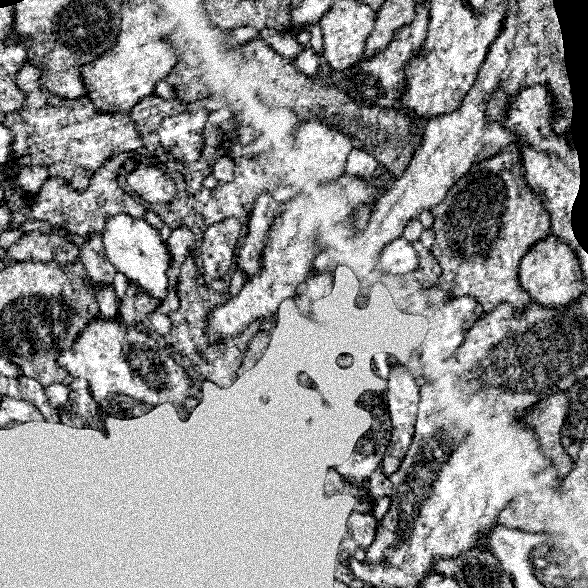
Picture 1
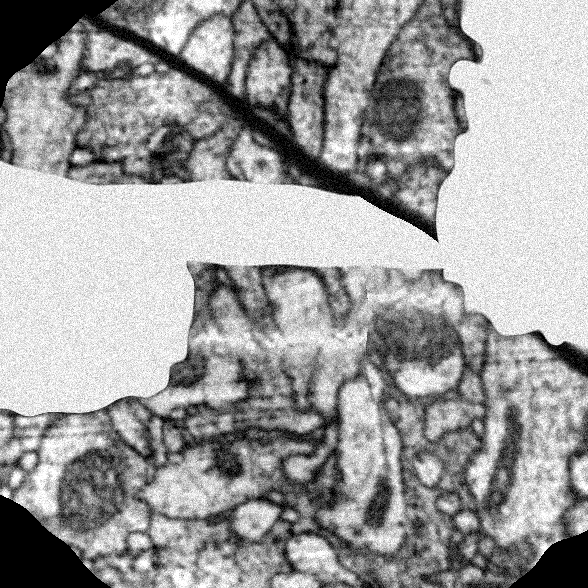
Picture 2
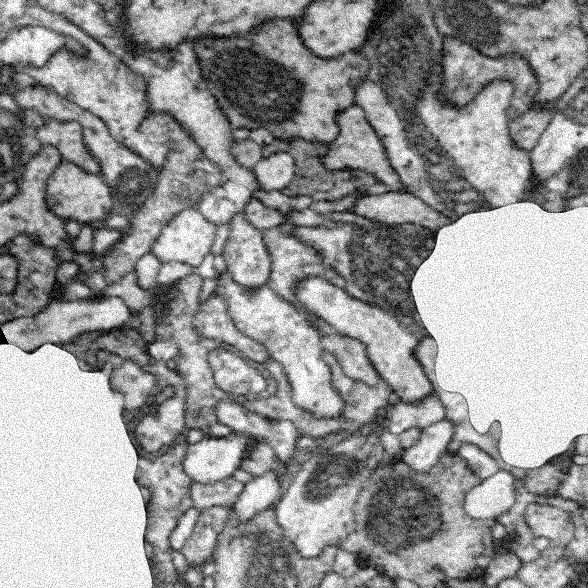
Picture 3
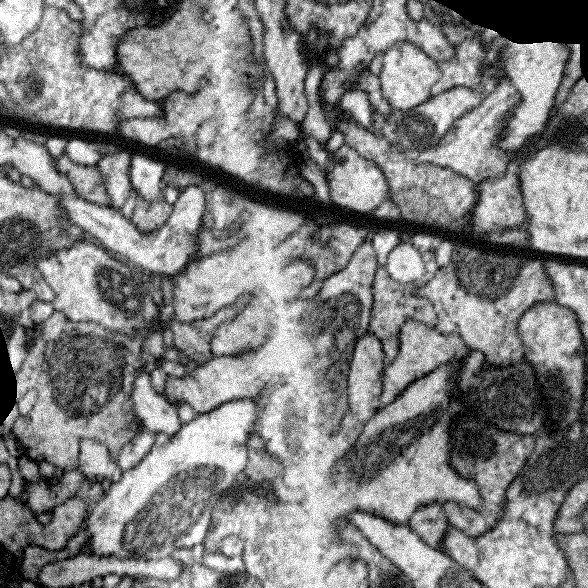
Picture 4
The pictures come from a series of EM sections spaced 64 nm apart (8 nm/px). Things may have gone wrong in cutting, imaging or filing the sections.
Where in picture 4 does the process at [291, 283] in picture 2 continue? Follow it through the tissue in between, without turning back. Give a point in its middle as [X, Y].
[219, 382]

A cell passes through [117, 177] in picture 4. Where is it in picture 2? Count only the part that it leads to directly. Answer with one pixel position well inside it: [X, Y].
[131, 422]

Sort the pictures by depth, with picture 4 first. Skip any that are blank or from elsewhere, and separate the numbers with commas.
4, 3, 1, 2

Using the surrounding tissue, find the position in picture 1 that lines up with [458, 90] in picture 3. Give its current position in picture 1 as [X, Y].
[514, 419]

